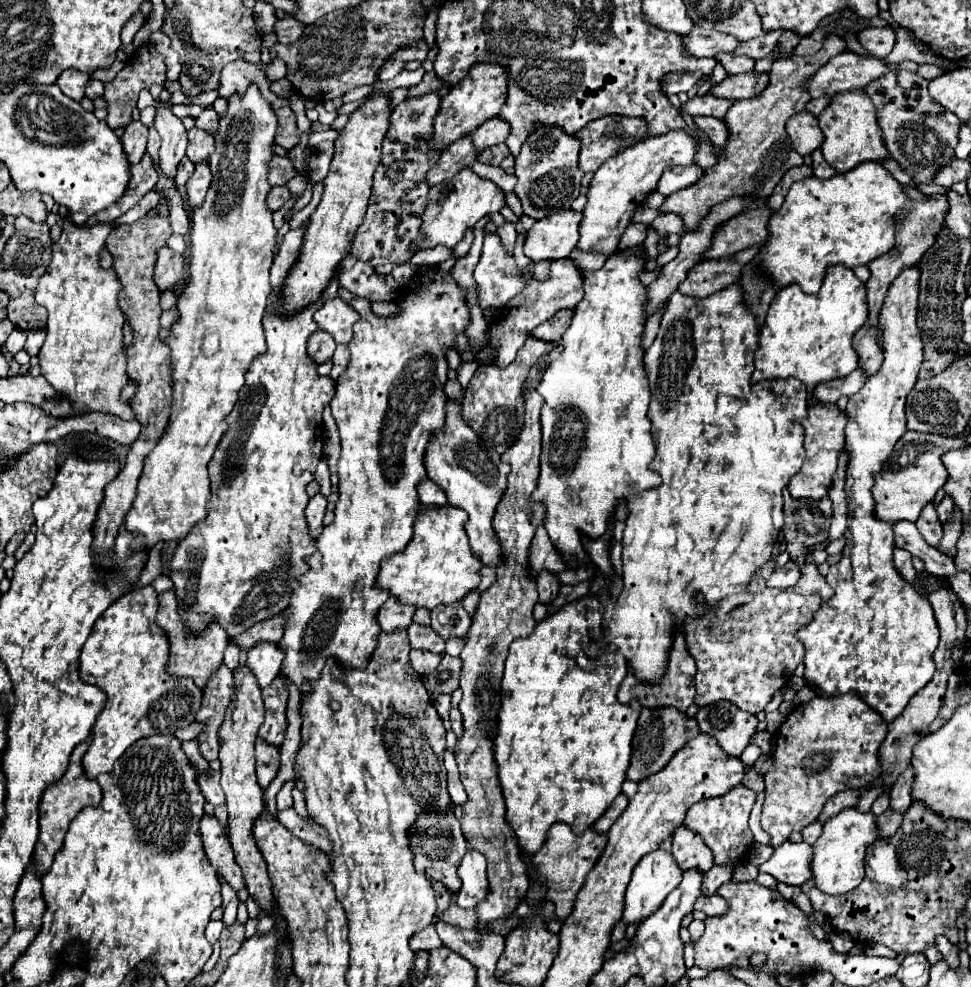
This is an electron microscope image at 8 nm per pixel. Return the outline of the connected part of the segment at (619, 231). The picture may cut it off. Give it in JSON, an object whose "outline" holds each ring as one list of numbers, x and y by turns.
{"outline":[[674,130,664,136,646,136,638,144,626,148,618,156,612,156,598,168,588,186,588,202,584,208,584,218,580,222,580,240,576,244,582,252,594,252,610,256,618,250,618,242,632,222,632,214,644,204,646,196,656,190,656,184,666,166,686,166,694,164,696,142,684,130]]}

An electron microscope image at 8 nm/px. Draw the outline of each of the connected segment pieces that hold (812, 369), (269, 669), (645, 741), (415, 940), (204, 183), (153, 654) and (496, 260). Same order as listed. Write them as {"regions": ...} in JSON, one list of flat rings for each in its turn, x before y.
{"regions":[[[842,264,830,266,818,294,804,294,800,286,782,288,772,300,766,322,760,328,758,352,754,356,752,382,774,378,798,378,806,384,808,406,813,401,816,384,848,376,858,368,858,356,852,348,852,338,864,326,868,316,866,288,854,272]],[[260,642,248,652,246,666,250,666,250,670,254,672,258,686,266,688,280,674,282,660,284,660,284,652,276,648,276,644]],[[642,708,642,714,638,718,638,728,632,742,632,762,628,768,628,780,642,782,644,778,660,772,670,758,694,736,698,736,698,724,694,718,688,718,684,712,678,712,676,708]],[[430,924,430,926,424,928,424,930,420,930,420,932,414,934,412,940,410,940,412,952,420,952,420,950,430,952,430,950,440,948,440,946,442,946,442,940,438,938,438,934,436,934,436,930,434,930,434,924]],[[196,164,196,172,186,184,190,208,200,208,200,204,202,204,202,200,206,196,206,190,210,186,210,180,212,180,212,176,210,176,208,164]],[[152,586,134,588,134,592,120,596,94,624,92,634,88,636,80,652,80,678,86,684,94,684,106,694,106,704,98,714,98,720,92,726,92,742,82,758,82,768,90,780,102,772,110,772,114,762,124,754,124,750,140,738,150,734,174,734,178,728,190,726,202,704,202,690,190,678,178,678,170,682,166,672,168,662,168,638,156,626,158,612,158,594]],[[488,232,484,238,484,248,474,270,474,278,482,308,504,308,508,300,526,286,526,280,518,274,514,258,506,254,496,232]]]}

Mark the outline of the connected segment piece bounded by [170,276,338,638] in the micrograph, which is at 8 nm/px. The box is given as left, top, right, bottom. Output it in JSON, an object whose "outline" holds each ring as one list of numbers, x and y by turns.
{"outline":[[334,276,318,304,312,304,294,316,270,312,264,316,268,350,252,362,246,374,246,384,240,390,238,404,226,418,228,430,208,464,212,490,208,516,204,526,194,526,186,538,180,540,170,560,170,580,174,582,178,598,178,614,190,634,202,634,216,622,228,632,230,638,234,638,246,628,276,616,288,606,290,594,296,588,294,578,308,570,304,556,314,552,314,540,306,534,304,508,310,500,306,484,314,480,316,466,322,460,322,410,334,396,334,382,316,372,318,364,308,358,306,342,308,336,318,330,312,314,324,304,324,300,336,296,338,278]]}

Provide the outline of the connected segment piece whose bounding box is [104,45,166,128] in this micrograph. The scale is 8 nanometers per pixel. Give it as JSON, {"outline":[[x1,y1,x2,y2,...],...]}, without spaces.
{"outline":[[152,45,150,47,139,47,132,54,132,58,126,62,126,66,116,74,116,78,106,86,104,98,108,100,108,118,106,124,110,128,120,128,120,126,128,126,130,118,132,118,132,108,136,108,136,100,138,94,154,84,164,84,166,80,166,64,158,52]]}

